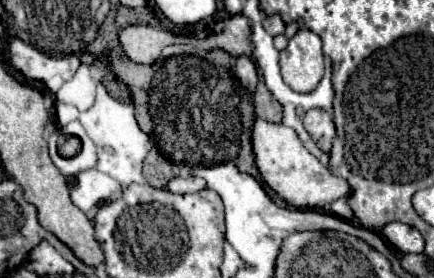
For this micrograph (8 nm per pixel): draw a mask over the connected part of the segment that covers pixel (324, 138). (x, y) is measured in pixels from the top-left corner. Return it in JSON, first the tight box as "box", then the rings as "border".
{"box":[304,110,336,154],"border":[[[310,110],[304,118],[304,128],[310,134],[310,138],[316,142],[316,146],[330,154],[332,150],[332,138],[336,136],[336,128],[334,128],[334,120],[330,112],[324,110]]]}

